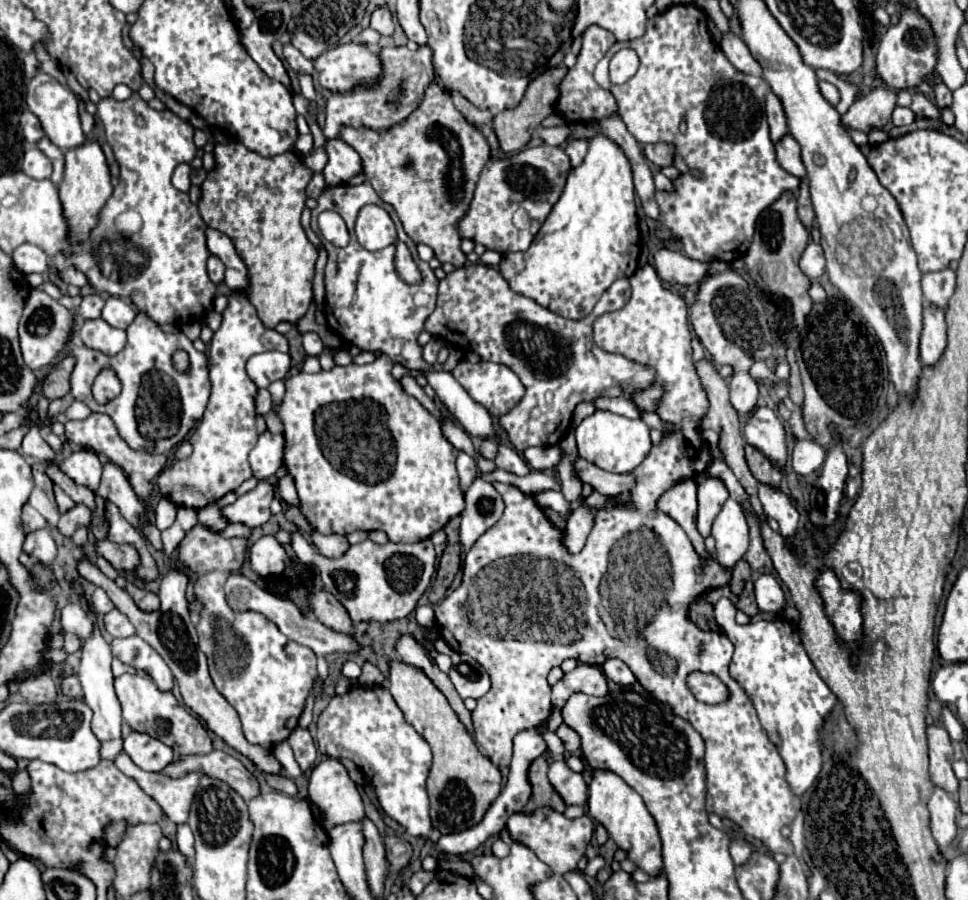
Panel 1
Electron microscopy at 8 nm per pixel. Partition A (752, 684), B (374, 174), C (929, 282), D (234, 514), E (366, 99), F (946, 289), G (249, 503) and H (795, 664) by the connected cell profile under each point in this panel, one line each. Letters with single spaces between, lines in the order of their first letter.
A H
B
C F
D G
E

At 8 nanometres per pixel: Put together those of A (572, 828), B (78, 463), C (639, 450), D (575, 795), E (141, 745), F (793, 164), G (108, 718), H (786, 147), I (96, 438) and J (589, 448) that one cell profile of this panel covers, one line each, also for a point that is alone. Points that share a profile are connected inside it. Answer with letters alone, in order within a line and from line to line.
A
B
C J
D
E
F H
G
I

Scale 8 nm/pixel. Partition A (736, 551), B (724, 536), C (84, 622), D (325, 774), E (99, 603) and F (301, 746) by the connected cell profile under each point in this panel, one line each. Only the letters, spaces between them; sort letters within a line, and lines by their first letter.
A B
C
D
E
F

